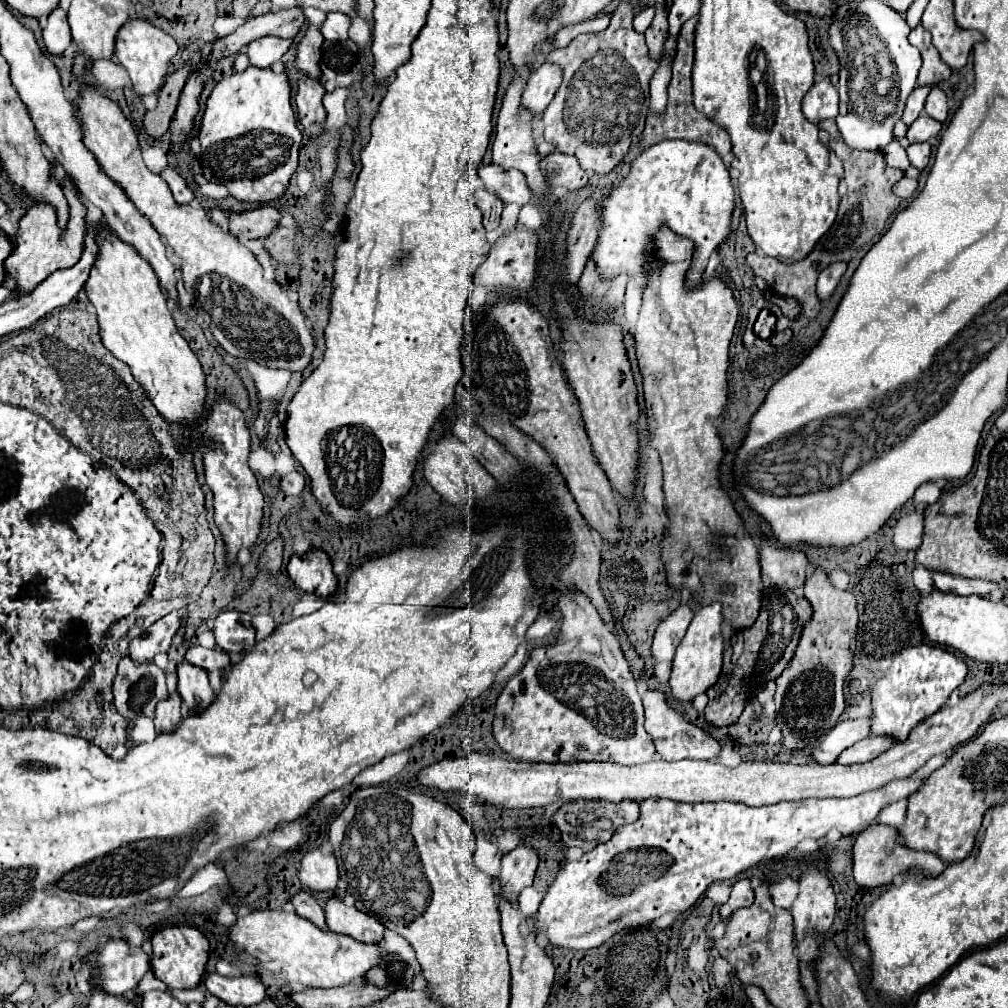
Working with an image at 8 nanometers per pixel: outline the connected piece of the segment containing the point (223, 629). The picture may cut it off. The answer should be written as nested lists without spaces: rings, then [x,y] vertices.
[[[223,611],[215,619],[213,633],[215,633],[217,645],[227,653],[247,651],[255,643],[255,635],[253,635],[255,631],[241,623],[241,613],[239,611]]]

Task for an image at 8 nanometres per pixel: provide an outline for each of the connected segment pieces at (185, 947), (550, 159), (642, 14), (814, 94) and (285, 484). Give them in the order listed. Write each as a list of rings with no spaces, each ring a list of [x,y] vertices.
[[[169,927],[157,931],[151,939],[151,971],[159,981],[173,989],[193,989],[199,985],[207,965],[209,941],[193,927]]]
[[[551,153],[541,159],[539,167],[547,179],[547,185],[551,185],[553,191],[559,187],[567,191],[575,191],[587,183],[587,173],[579,167],[575,157],[571,155]]]
[[[643,7],[635,15],[635,29],[647,29],[655,17],[655,7]]]
[[[829,79],[817,81],[811,91],[803,97],[801,103],[803,115],[811,123],[819,123],[823,119],[835,119],[839,115],[839,95]]]
[[[291,471],[281,477],[281,489],[287,495],[299,495],[303,491],[303,487],[305,487],[305,477],[297,471]]]

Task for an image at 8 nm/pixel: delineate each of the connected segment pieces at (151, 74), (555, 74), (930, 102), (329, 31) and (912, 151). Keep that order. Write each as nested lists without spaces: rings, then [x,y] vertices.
[[[129,17],[127,25],[123,25],[119,29],[117,39],[115,39],[115,59],[129,71],[129,77],[135,85],[135,91],[141,97],[149,95],[151,91],[155,91],[163,85],[169,61],[177,53],[177,49],[179,47],[173,37],[169,37],[167,33],[153,27],[149,21],[141,19],[141,17]]]
[[[543,63],[527,79],[527,85],[525,85],[523,95],[521,95],[521,107],[525,111],[529,111],[533,115],[533,119],[539,119],[541,113],[551,103],[551,99],[553,99],[555,91],[559,89],[559,85],[561,85],[559,69],[555,69],[555,65]]]
[[[933,87],[927,101],[925,101],[925,113],[937,121],[945,121],[947,119],[947,113],[949,113],[949,107],[947,107],[947,97],[945,93],[939,89],[939,87]]]
[[[337,11],[327,13],[327,19],[321,25],[321,33],[327,41],[347,39],[347,29],[349,29],[349,17],[345,13],[337,13]]]
[[[917,143],[917,145],[909,145],[907,147],[907,155],[909,155],[909,161],[915,169],[923,169],[927,163],[929,163],[929,155],[931,155],[931,147],[929,143]]]

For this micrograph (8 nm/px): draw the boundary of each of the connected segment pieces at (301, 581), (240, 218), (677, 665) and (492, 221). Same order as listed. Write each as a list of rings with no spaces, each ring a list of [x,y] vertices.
[[[311,549],[303,557],[293,555],[287,565],[289,577],[303,593],[329,597],[337,591],[337,579],[331,571],[331,561],[323,551]]]
[[[261,205],[257,209],[249,209],[241,213],[229,213],[227,227],[229,233],[239,241],[261,239],[273,231],[277,217],[279,217],[277,209],[273,209],[271,205]]]
[[[711,603],[703,609],[699,609],[683,637],[683,641],[677,647],[675,659],[673,659],[673,671],[669,677],[669,687],[673,699],[681,703],[689,703],[695,695],[705,693],[709,687],[713,687],[721,675],[723,665],[723,635],[721,635],[721,607],[717,603]]]
[[[477,191],[477,207],[483,211],[483,227],[487,231],[493,231],[499,227],[501,223],[501,211],[503,211],[503,203],[499,201],[499,197],[495,197],[493,193]]]

